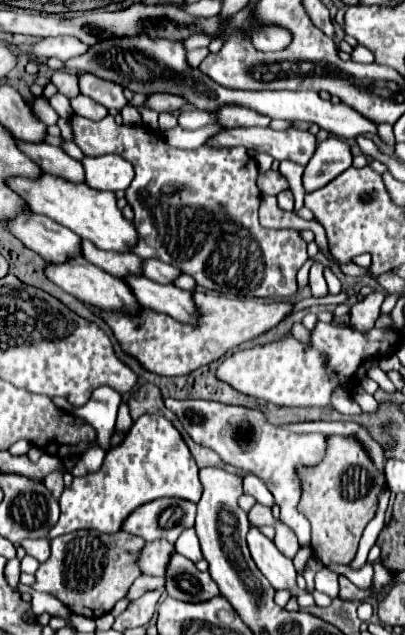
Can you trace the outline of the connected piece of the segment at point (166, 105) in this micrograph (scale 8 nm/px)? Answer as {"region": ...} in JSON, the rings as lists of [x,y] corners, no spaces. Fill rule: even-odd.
{"region":[[[150,94],[144,102],[144,108],[156,110],[156,112],[172,112],[186,106],[184,100],[180,100],[180,96],[172,96],[172,94]]]}

